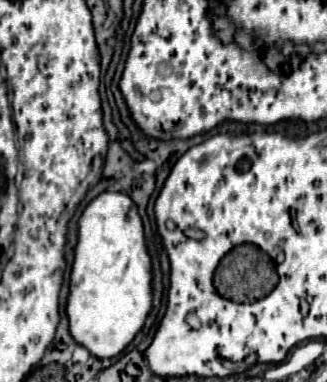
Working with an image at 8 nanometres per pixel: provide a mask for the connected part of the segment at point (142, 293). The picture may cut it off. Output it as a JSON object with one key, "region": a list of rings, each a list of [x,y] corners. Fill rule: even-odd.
{"region":[[[123,192],[99,194],[83,212],[79,220],[79,242],[75,248],[75,262],[71,272],[71,292],[67,300],[69,330],[77,344],[85,346],[97,358],[113,358],[121,354],[135,334],[143,328],[153,308],[153,264],[145,246],[145,230],[141,216],[135,212],[135,202]],[[127,210],[133,218],[127,220]]]}

